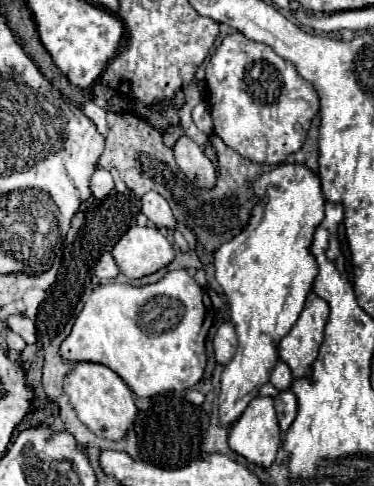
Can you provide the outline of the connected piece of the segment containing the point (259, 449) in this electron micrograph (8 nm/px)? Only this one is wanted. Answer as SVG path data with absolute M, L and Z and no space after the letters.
M256 397L250 401L250 405L242 413L242 417L230 427L228 445L236 455L240 455L246 461L260 465L264 469L268 469L274 463L276 453L280 449L280 427L278 427L278 419L276 419L276 411L274 411L274 401L270 397Z

